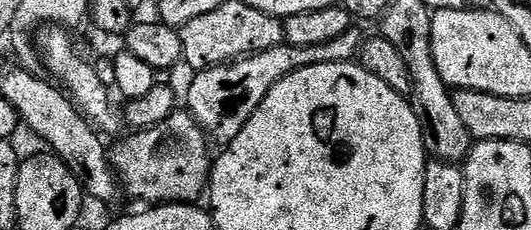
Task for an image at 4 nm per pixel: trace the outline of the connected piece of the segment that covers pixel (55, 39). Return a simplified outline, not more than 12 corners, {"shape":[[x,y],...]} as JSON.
{"shape":[[65,27],[37,33],[45,71],[103,133],[124,128],[97,67]]}

